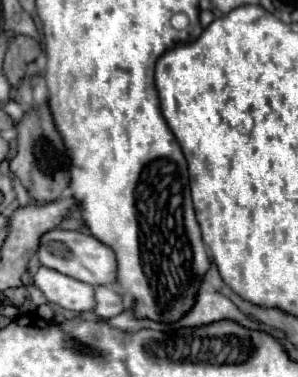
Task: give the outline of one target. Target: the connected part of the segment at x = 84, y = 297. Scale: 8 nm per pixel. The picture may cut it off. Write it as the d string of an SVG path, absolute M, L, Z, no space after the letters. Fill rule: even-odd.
M38 268L34 274L34 284L50 304L58 304L60 308L74 312L94 308L94 286L86 282L74 280L50 268Z

